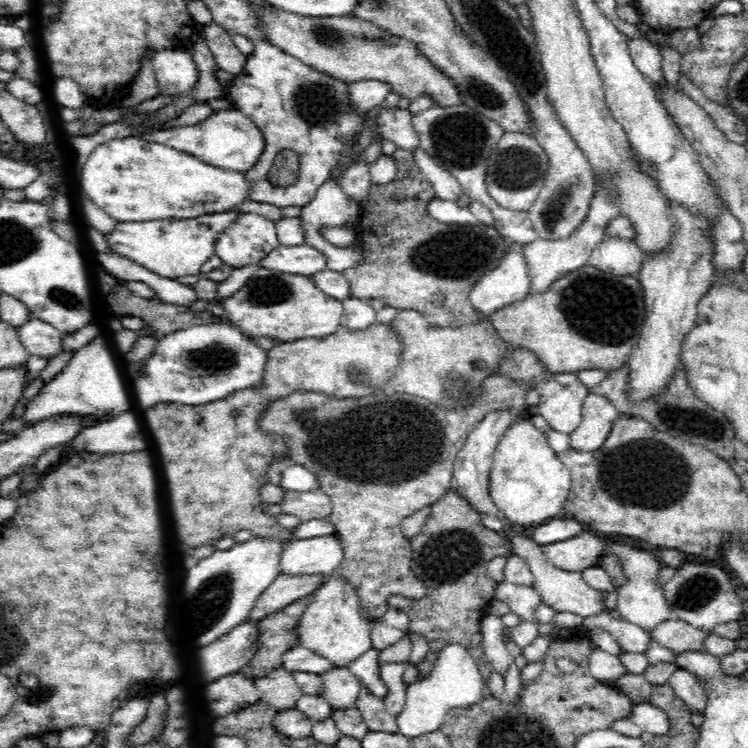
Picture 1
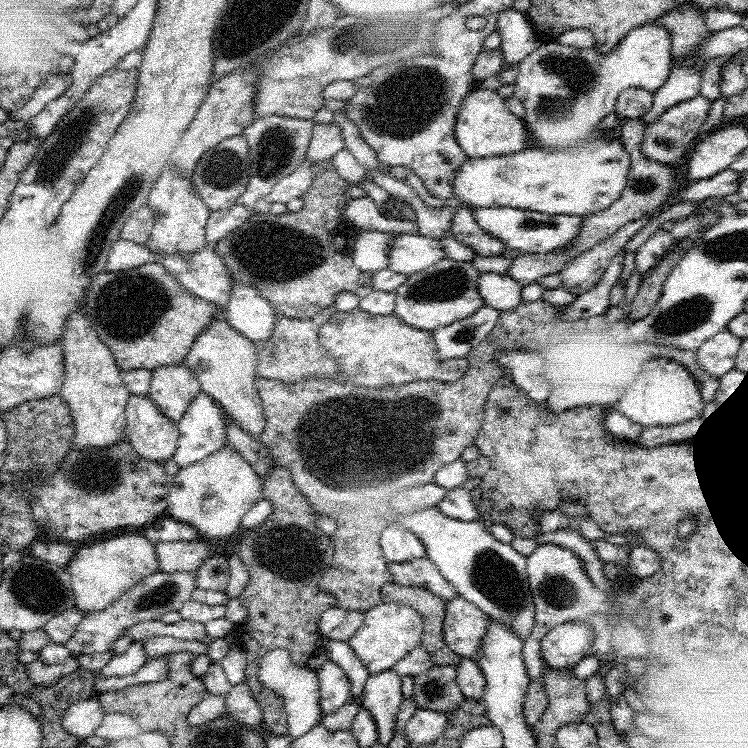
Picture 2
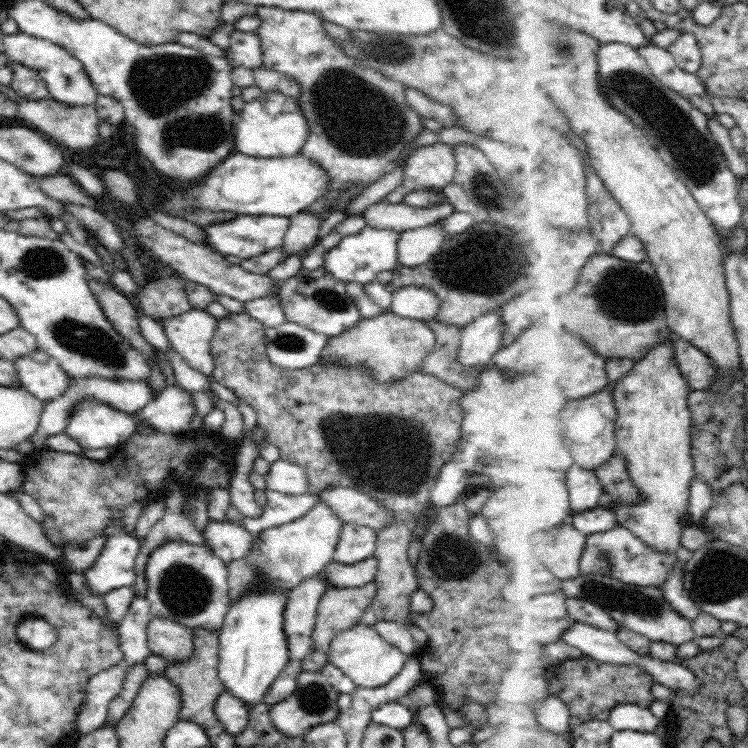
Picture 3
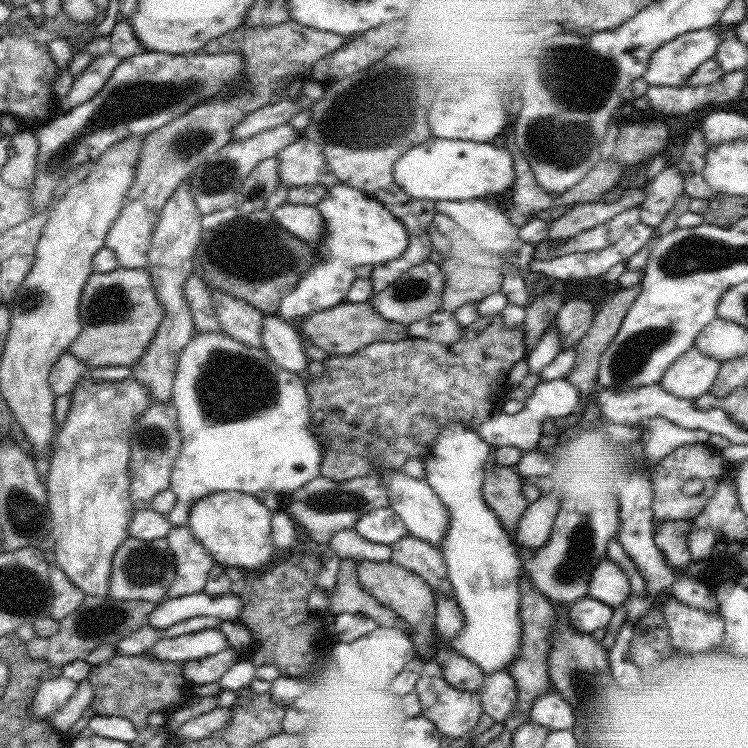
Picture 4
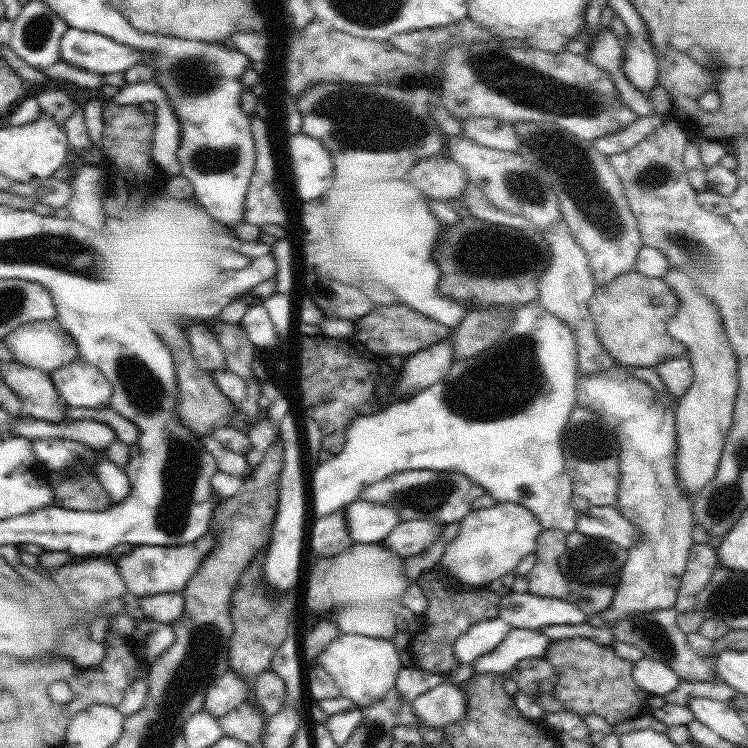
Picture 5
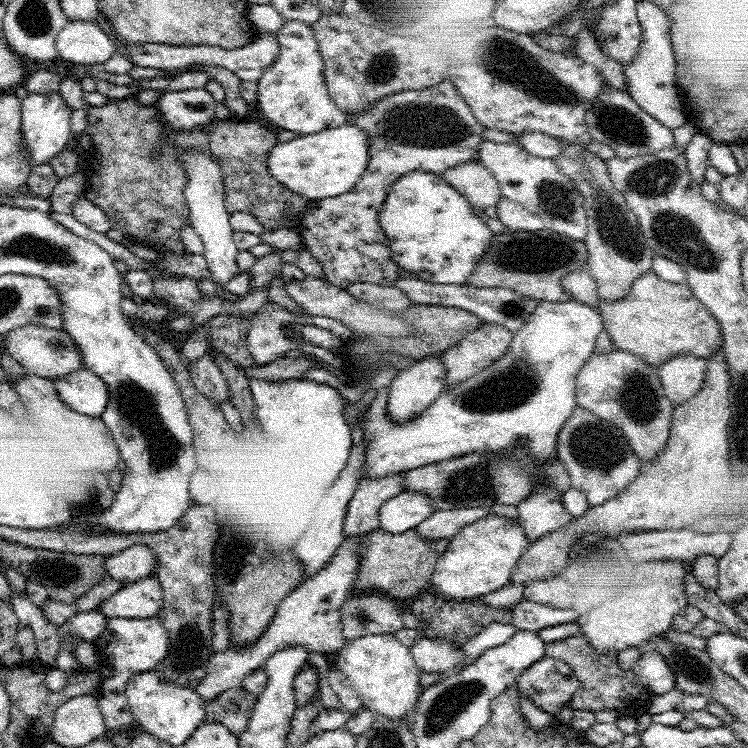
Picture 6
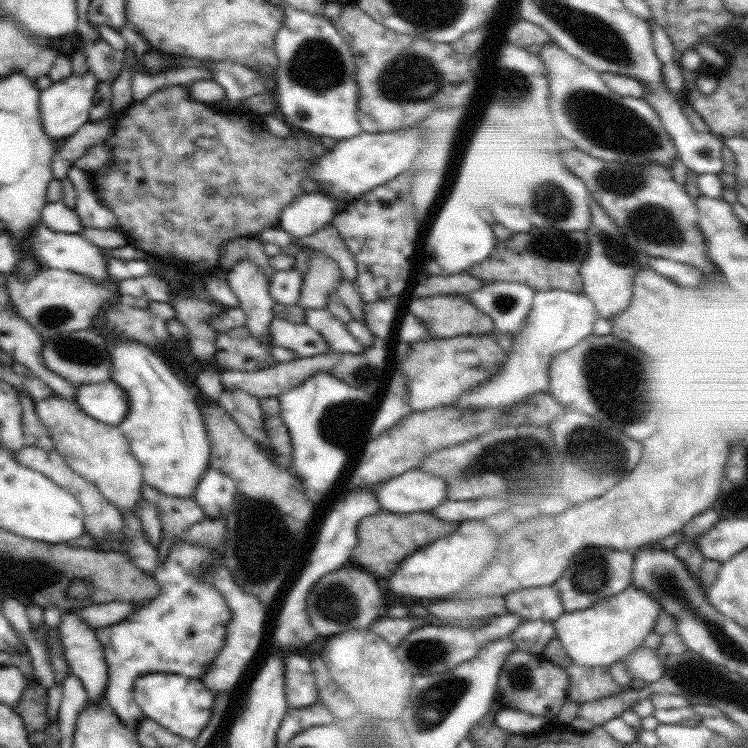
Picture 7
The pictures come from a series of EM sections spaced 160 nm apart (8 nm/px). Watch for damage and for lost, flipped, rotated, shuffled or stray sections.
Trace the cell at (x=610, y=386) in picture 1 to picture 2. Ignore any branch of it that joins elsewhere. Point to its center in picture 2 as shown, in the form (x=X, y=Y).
(x=38, y=433)

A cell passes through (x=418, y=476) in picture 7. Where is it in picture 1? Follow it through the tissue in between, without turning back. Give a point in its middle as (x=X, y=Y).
(x=321, y=555)

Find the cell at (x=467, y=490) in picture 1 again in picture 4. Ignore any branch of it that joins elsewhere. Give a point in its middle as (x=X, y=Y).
(x=205, y=320)

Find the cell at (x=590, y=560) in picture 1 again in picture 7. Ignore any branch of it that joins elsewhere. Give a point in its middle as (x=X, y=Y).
(x=539, y=604)

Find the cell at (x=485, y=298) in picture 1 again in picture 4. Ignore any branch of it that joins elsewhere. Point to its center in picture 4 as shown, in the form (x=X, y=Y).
(x=279, y=341)

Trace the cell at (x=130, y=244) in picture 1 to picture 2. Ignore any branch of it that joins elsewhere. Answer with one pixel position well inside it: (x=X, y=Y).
(x=522, y=231)

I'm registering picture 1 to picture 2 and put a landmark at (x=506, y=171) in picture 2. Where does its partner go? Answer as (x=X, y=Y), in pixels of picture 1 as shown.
(x=222, y=175)

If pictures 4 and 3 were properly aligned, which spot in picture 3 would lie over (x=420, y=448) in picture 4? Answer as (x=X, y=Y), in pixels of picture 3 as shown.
(x=327, y=458)

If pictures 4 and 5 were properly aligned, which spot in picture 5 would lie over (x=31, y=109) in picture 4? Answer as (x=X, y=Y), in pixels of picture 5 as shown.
(x=706, y=109)

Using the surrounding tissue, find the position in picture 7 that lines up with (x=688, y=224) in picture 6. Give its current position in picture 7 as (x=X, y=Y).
(x=676, y=219)

